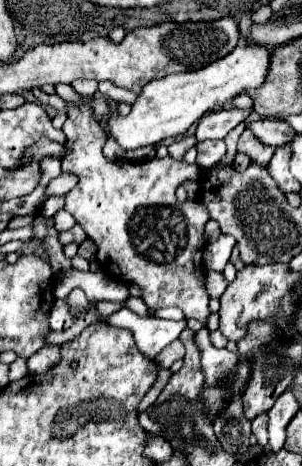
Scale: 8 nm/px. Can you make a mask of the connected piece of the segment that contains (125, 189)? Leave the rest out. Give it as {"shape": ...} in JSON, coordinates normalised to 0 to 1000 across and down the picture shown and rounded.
{"shape":[[[225,221],[225,255],[205,273],[232,303],[232,328],[205,341],[205,367],[252,371],[258,397],[219,418],[212,448],[245,461],[245,470],[278,487],[285,504],[318,521],[325,543],[318,556],[351,586],[384,590],[404,603],[450,607],[470,616],[470,642],[503,663],[523,667],[536,659],[596,659],[616,685],[642,680],[682,697],[695,663],[689,663],[689,629],[675,616],[675,573],[669,573],[669,543],[682,517],[669,513],[675,483],[689,474],[689,453],[662,431],[616,431],[589,436],[576,423],[583,401],[609,384],[656,384],[662,358],[629,354],[609,345],[576,345],[563,333],[530,341],[510,337],[477,350],[364,350],[344,328],[351,285],[325,264],[305,255],[305,234],[285,221],[238,225]]]}

